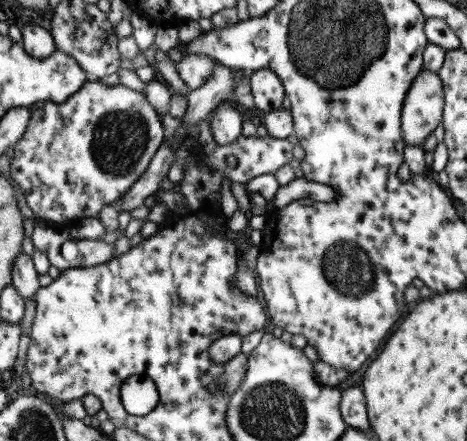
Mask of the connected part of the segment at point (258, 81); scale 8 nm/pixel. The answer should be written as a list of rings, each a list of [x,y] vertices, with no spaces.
[[[260,69],[251,73],[250,77],[251,92],[258,109],[267,114],[283,107],[286,87],[273,70]]]

